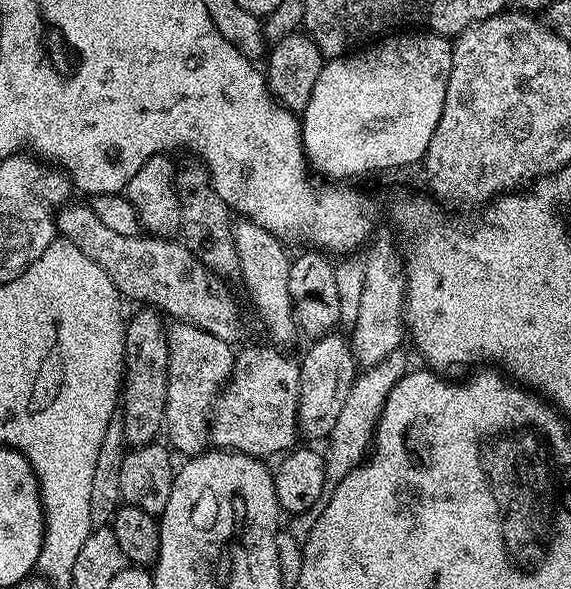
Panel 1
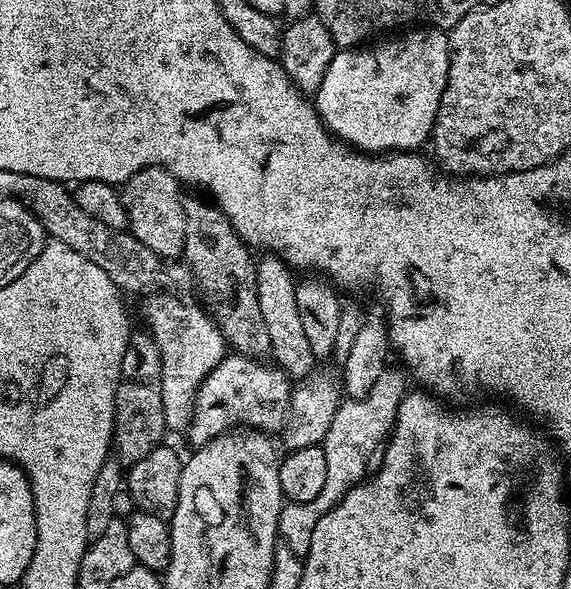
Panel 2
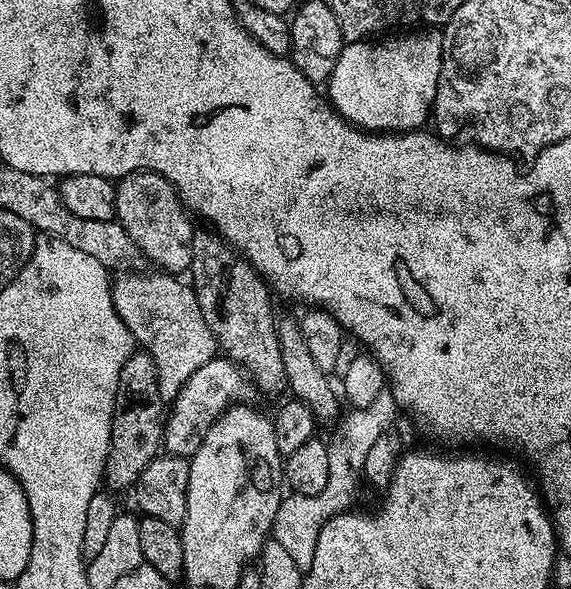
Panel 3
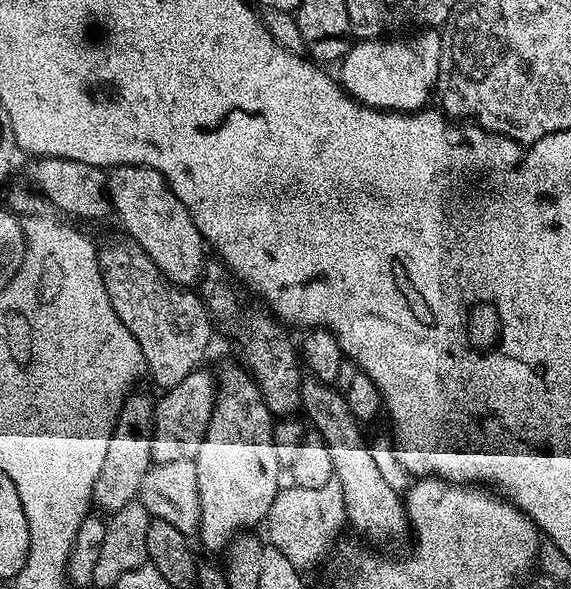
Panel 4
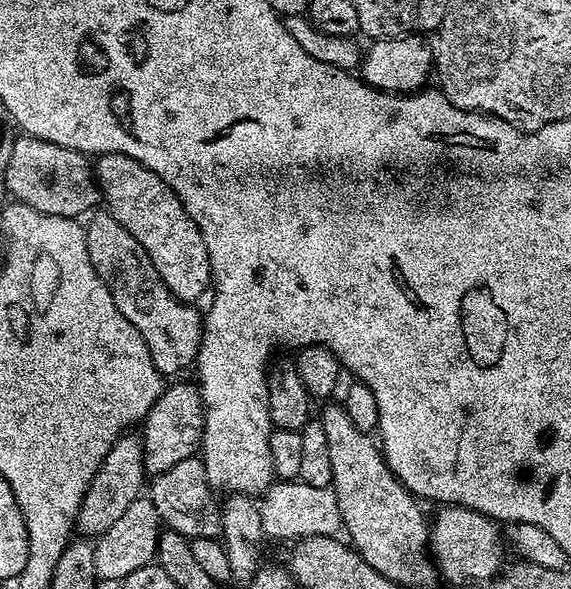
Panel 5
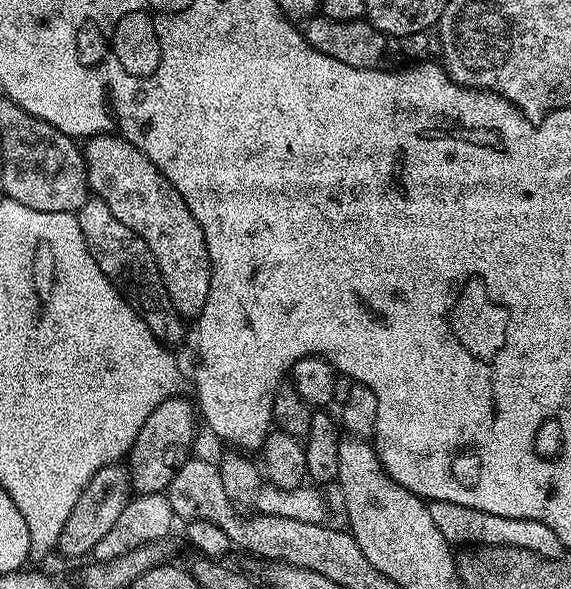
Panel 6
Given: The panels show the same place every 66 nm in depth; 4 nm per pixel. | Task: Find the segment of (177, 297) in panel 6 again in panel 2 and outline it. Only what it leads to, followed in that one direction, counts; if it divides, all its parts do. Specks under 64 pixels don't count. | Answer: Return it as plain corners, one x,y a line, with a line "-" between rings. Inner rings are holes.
158,166
143,168
123,184
120,197
128,215
127,231
131,232
134,238
138,238
142,246
150,246
154,254
165,258
183,257
186,242
186,214
182,185
175,176

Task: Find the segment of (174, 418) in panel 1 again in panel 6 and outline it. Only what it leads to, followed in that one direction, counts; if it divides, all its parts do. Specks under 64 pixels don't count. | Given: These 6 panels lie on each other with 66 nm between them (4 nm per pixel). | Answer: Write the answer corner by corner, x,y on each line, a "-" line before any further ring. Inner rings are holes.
89,198
80,208
80,225
82,226
82,238
86,238
86,246
90,250
90,258
98,262
98,270
106,274
106,278
131,308
150,326
150,330
159,338
161,344
173,346
184,336
186,321
184,317
174,310
170,298
166,294
166,286
160,277
160,271
156,265
154,254
150,254
150,246
130,230
130,226
122,226
110,206
106,202

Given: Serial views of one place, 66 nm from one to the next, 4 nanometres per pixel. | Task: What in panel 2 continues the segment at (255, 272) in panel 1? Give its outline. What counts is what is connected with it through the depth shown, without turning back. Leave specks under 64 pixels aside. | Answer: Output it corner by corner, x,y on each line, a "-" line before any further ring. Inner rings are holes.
264,254
261,257
256,266
256,289
262,318
266,318
266,330
270,330
270,356
277,368
282,369
293,381
299,382
314,371
318,361
314,350
310,350
305,332
302,331
302,318
298,318
297,281
292,280
293,269
279,256

